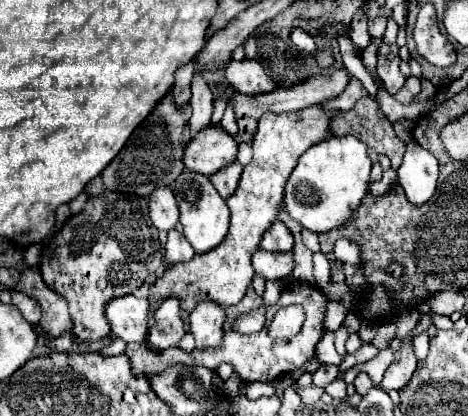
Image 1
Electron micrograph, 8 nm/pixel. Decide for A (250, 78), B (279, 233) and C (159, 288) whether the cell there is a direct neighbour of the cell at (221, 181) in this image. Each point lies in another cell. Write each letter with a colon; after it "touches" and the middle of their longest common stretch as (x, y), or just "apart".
A: apart
B: apart
C: touches (237, 184)

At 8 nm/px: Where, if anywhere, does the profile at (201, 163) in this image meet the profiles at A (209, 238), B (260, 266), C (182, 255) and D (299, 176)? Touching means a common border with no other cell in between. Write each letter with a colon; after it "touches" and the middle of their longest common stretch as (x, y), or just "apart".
A: touches (197, 172)
B: apart
C: apart
D: apart

